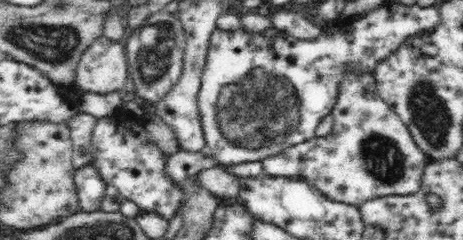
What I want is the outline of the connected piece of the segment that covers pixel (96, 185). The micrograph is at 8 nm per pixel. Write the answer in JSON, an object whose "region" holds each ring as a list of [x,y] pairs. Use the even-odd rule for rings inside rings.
{"region":[[[92,164],[75,170],[74,183],[78,194],[80,209],[83,212],[101,211],[101,200],[105,198],[108,184]]]}

